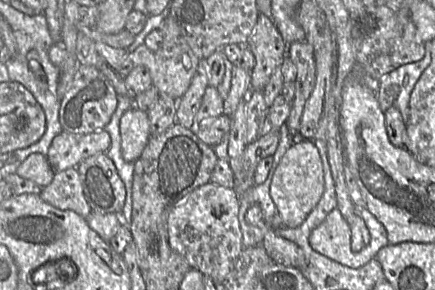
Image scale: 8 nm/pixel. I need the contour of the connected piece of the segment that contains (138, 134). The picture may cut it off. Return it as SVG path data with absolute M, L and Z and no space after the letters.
M133 107L121 116L119 130L123 158L136 161L152 136L147 113Z

